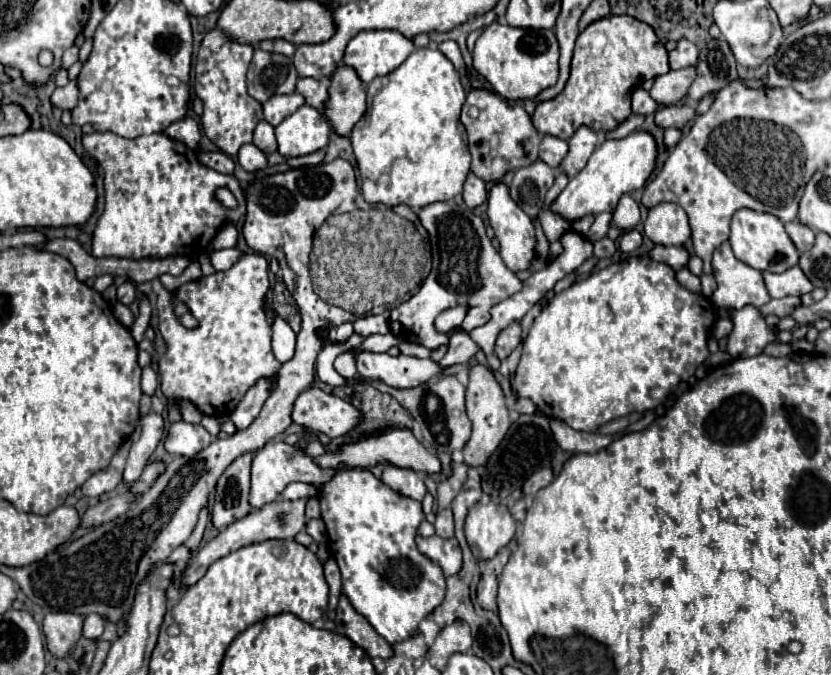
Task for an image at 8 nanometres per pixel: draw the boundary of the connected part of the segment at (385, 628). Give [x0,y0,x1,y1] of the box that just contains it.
[318,467,446,645]

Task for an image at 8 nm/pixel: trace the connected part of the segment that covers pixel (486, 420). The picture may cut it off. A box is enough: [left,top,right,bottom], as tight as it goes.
[464,363,510,467]

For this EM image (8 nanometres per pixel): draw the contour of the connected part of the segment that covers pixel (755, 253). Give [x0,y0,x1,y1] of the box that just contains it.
[730,209,798,273]

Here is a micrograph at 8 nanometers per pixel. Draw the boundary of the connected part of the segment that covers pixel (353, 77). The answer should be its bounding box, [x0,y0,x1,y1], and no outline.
[322,65,366,137]

